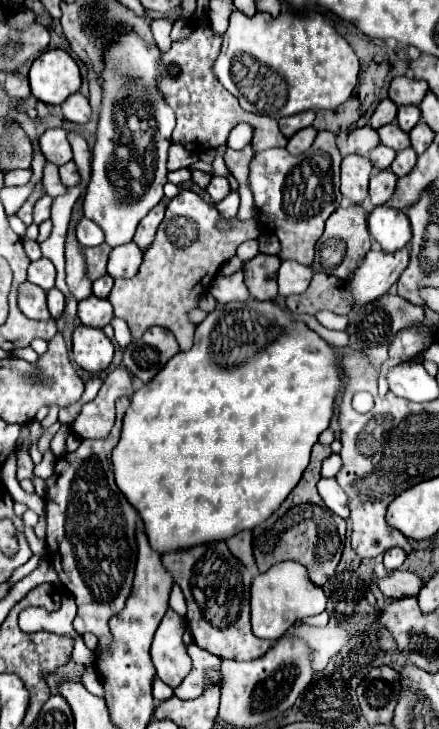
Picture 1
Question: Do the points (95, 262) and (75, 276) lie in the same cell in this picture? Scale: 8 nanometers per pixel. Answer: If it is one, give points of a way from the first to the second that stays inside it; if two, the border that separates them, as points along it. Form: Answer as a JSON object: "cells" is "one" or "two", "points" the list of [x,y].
{"cells":"two","points":[[83,247],[83,255],[86,263],[86,274],[93,283]]}

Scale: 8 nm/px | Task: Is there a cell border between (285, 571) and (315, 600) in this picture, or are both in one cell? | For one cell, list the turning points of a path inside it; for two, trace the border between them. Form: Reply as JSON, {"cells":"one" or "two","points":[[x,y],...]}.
{"cells":"one","points":[[298,588]]}

